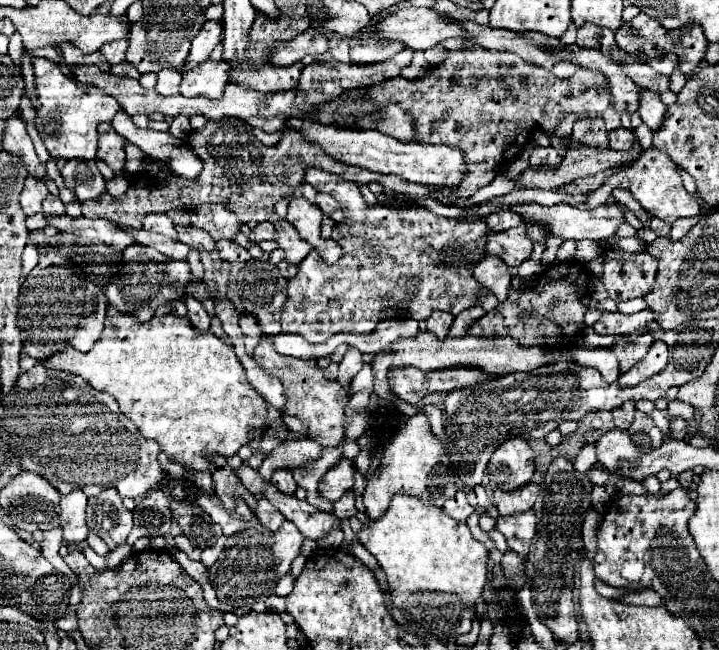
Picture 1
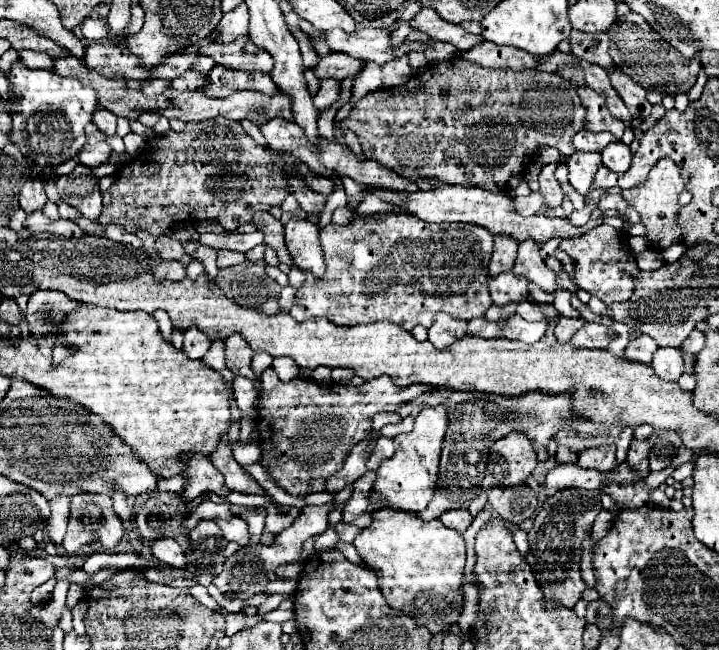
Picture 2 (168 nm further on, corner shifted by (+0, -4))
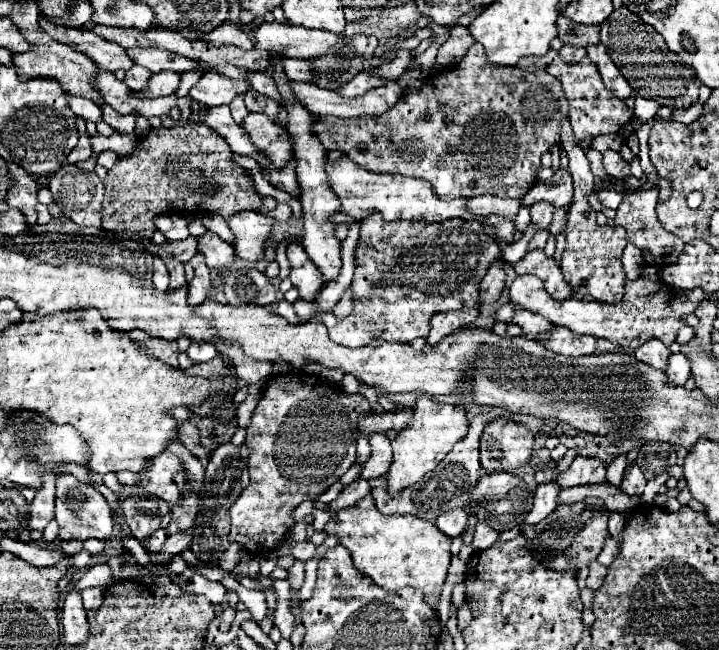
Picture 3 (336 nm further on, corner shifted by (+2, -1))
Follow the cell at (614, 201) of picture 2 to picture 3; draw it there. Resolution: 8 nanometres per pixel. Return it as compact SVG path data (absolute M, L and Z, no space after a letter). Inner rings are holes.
M599 190L599 192L597 192L597 198L599 198L599 202L601 202L605 208L613 208L613 210L615 210L615 208L621 204L623 194L613 192L613 190Z

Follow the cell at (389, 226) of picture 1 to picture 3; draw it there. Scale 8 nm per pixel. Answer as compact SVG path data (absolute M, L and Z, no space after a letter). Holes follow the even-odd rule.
M371 214L363 220L361 240L357 248L357 270L353 276L353 314L338 319L328 313L313 314L314 302L305 302L298 298L293 307L299 321L317 320L329 328L329 334L335 342L345 344L349 348L361 348L373 342L373 338L381 340L397 340L411 342L415 338L427 338L429 334L429 318L443 310L459 310L459 306L475 306L477 304L477 288L491 264L499 260L501 248L499 244L483 234L483 226L477 220L447 220L447 222L428 223L424 221L395 220L385 222L381 214Z

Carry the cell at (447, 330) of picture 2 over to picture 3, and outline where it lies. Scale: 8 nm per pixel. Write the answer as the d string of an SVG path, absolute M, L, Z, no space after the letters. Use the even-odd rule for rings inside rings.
M463 307L457 311L439 312L431 318L431 332L427 342L439 344L455 330L471 325L479 316L479 309Z

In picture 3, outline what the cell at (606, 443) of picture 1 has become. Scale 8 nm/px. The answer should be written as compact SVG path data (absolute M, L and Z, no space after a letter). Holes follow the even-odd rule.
M577 456L569 466L569 470L553 476L553 482L559 488L571 488L571 486L585 486L585 484L603 484L609 480L605 476L605 464L601 460Z

